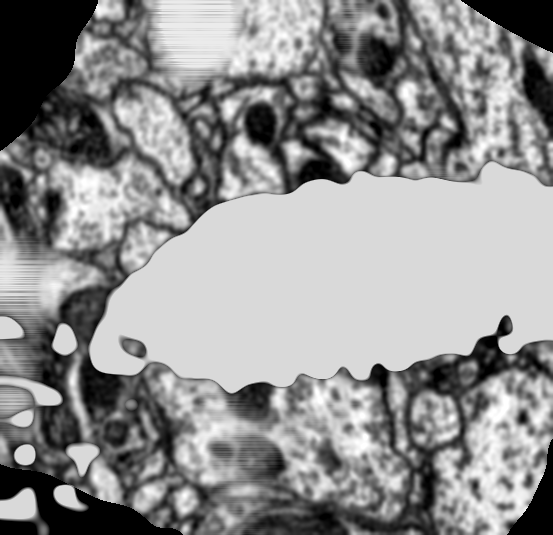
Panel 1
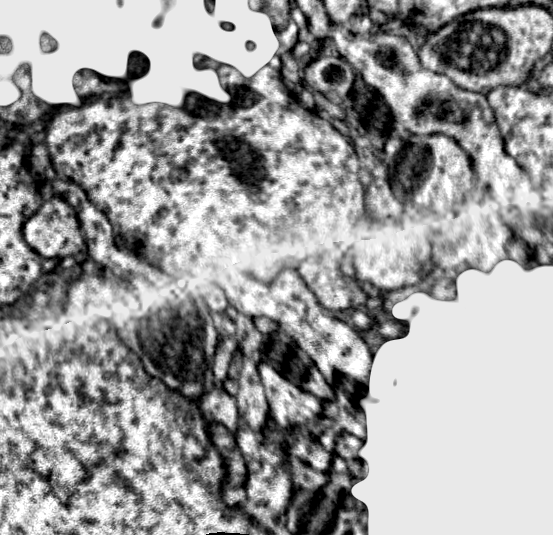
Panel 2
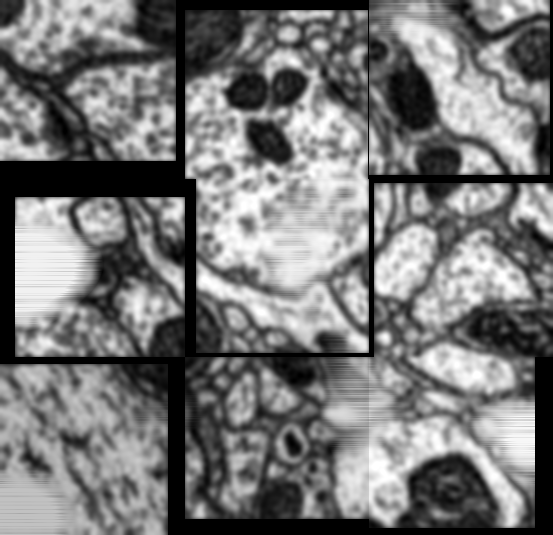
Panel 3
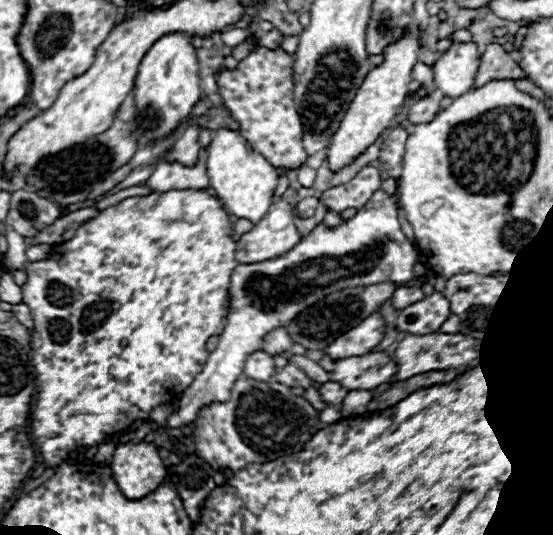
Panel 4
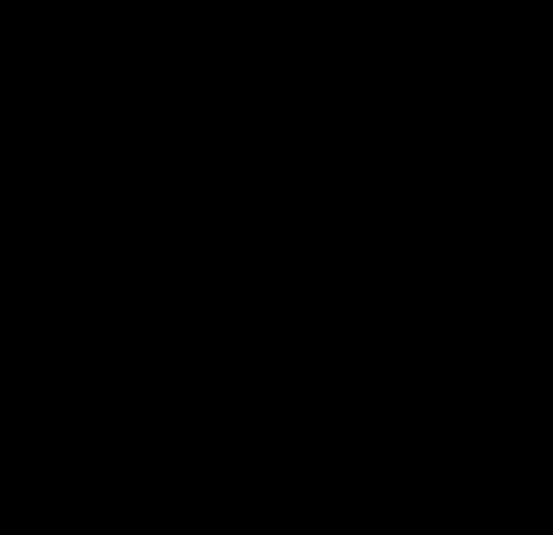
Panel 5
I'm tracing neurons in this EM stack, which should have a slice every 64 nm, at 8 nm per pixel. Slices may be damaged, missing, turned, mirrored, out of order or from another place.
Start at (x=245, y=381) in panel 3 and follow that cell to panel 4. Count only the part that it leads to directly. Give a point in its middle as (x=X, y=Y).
(x=364, y=371)

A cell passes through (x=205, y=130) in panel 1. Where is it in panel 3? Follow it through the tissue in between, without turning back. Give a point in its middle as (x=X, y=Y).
(x=392, y=381)

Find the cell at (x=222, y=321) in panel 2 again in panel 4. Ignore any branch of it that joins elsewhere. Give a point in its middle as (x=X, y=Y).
(x=291, y=376)

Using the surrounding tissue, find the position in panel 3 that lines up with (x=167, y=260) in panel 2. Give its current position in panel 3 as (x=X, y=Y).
(x=210, y=254)

